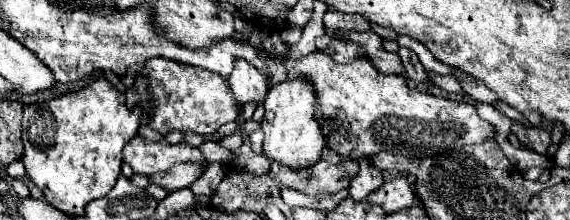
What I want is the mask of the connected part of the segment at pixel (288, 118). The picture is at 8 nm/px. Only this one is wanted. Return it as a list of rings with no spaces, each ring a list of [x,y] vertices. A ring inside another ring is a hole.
[[[294,77],[292,81],[282,81],[280,85],[274,85],[268,91],[268,97],[264,101],[264,153],[268,159],[280,161],[282,165],[290,169],[298,167],[310,167],[320,159],[320,151],[326,145],[320,123],[316,121],[316,89],[312,89],[312,83],[306,81],[306,77]]]

